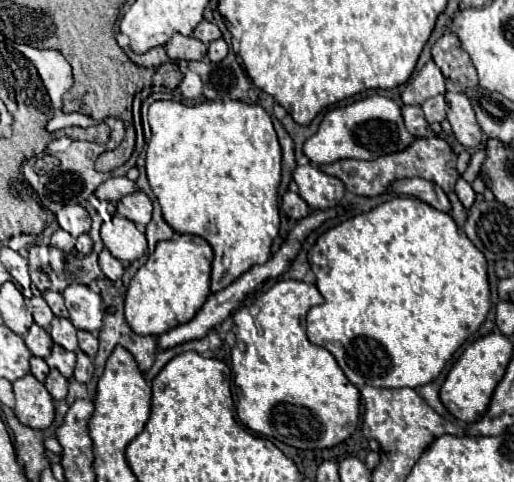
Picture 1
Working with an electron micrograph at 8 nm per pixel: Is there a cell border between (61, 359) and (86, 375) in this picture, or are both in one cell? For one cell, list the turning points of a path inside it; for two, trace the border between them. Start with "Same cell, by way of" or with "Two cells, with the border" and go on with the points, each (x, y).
Two cells, with the border (73, 378), (73, 374), (77, 363), (76, 352)

